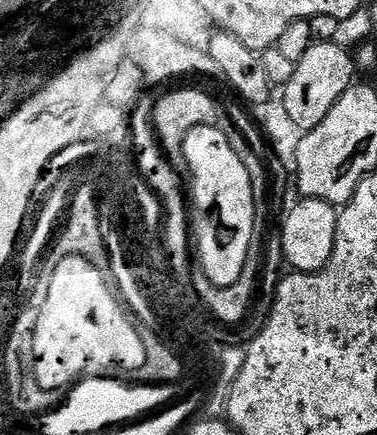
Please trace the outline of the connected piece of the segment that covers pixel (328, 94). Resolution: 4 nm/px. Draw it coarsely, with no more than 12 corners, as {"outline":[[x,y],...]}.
{"outline":[[313,42],[282,102],[303,133],[353,86],[349,48]]}

